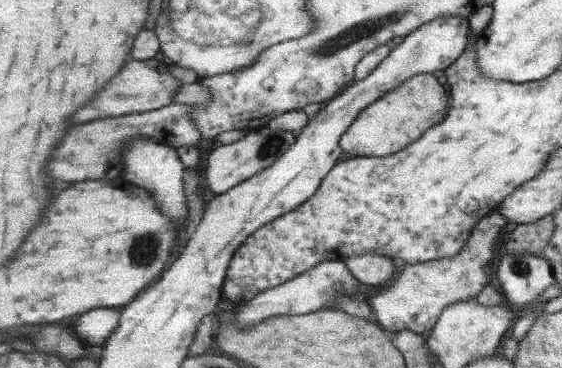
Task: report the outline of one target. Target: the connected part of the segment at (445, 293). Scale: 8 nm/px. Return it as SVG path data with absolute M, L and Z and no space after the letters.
M492 211L476 222L458 254L414 265L405 264L402 271L395 273L387 283L388 287L368 300L373 321L383 330L391 332L406 329L414 333L428 333L447 305L476 297L489 283L482 267L490 261L498 231L507 222L504 216Z

